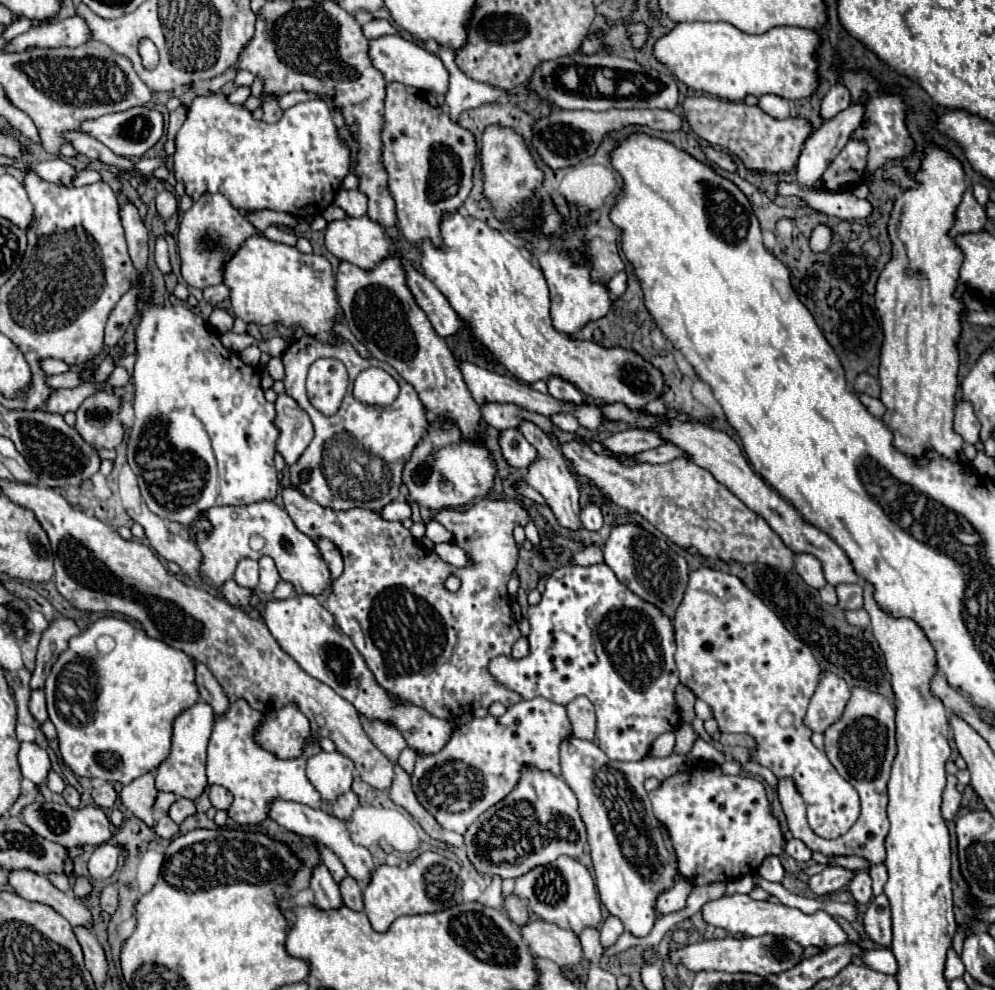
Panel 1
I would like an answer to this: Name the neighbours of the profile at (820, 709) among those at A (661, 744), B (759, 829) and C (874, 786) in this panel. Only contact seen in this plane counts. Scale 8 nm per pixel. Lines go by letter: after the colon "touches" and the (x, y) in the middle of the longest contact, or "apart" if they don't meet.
A: apart
B: apart
C: touches (842, 712)

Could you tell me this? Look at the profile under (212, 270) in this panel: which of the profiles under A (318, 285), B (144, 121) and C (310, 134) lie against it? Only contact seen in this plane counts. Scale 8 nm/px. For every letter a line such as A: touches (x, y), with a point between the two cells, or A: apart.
A: touches (235, 253)
B: apart
C: touches (223, 196)

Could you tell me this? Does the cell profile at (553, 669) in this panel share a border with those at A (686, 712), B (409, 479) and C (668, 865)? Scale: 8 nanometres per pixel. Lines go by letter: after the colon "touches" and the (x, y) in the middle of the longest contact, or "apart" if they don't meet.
A: touches (676, 704)
B: apart
C: touches (615, 759)

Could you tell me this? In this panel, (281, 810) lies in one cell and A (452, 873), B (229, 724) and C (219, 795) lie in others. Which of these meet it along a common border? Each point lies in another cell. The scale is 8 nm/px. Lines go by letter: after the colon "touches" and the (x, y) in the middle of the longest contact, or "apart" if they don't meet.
A: touches (370, 876)
B: touches (295, 802)
C: apart

